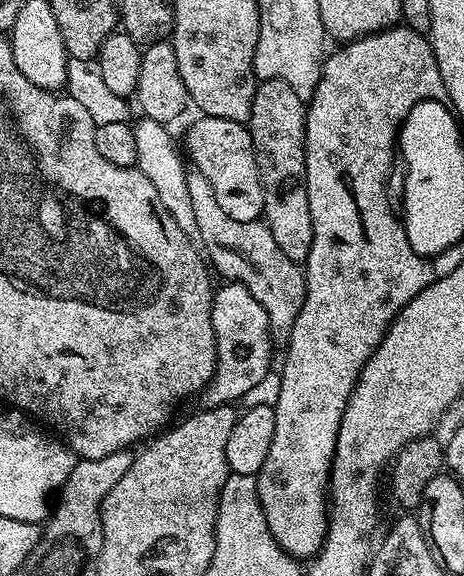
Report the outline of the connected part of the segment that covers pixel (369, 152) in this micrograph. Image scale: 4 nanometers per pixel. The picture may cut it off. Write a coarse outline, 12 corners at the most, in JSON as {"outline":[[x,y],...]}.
{"outline":[[407,27],[339,46],[306,112],[312,242],[274,439],[270,535],[328,534],[348,398],[434,280],[378,225],[406,115],[448,101]]}

